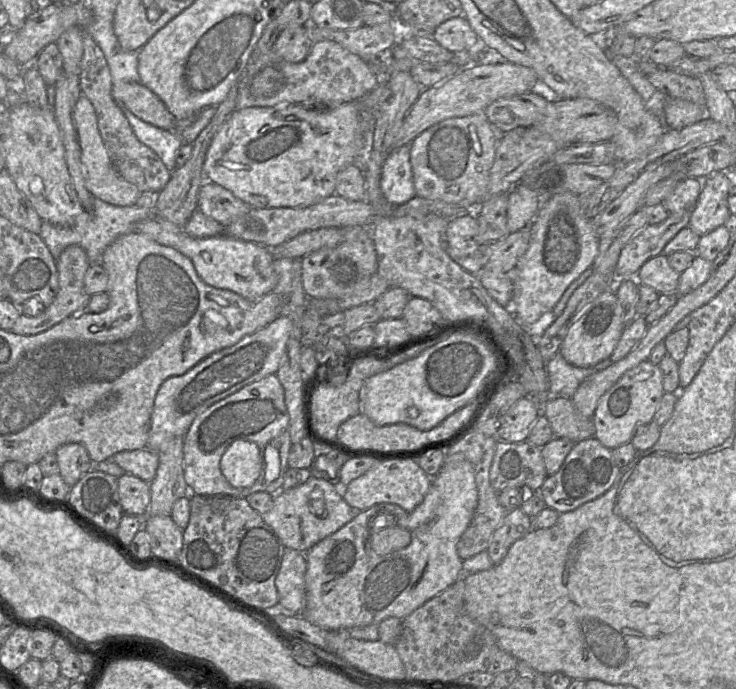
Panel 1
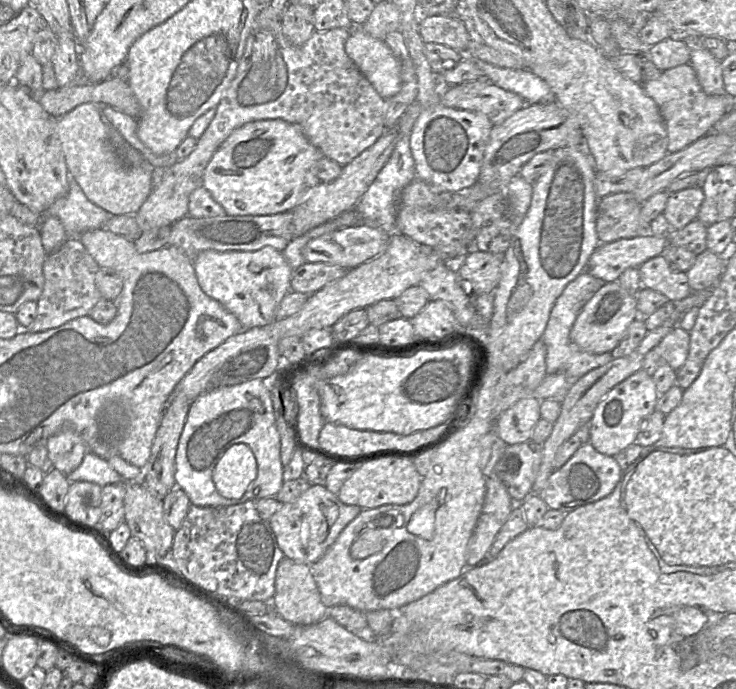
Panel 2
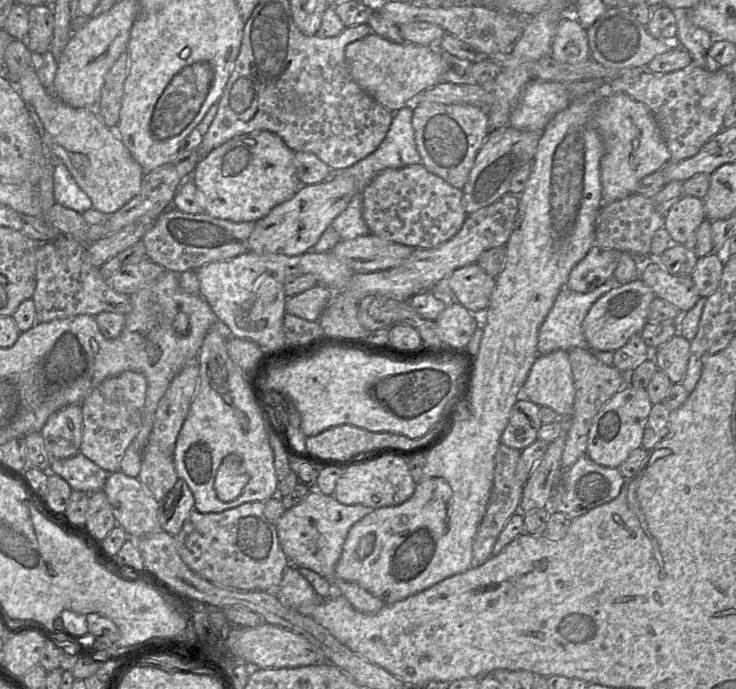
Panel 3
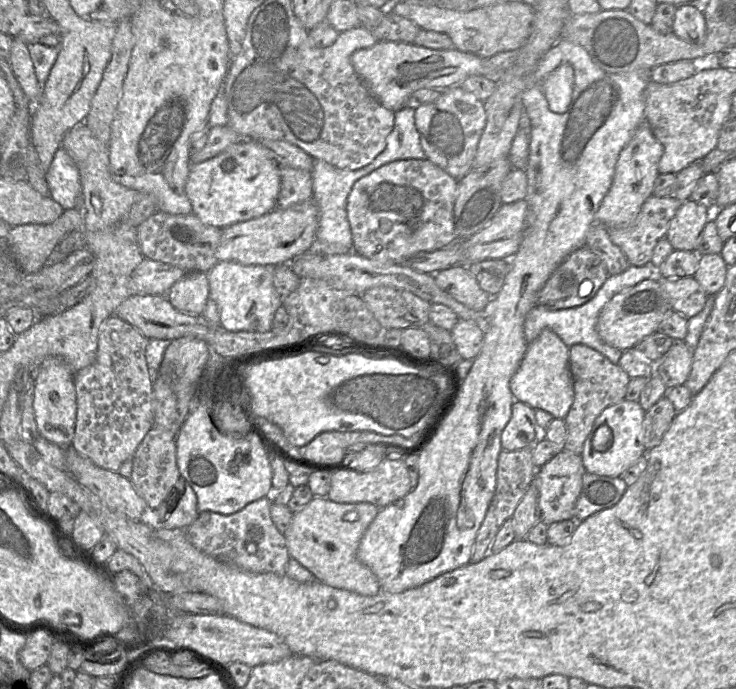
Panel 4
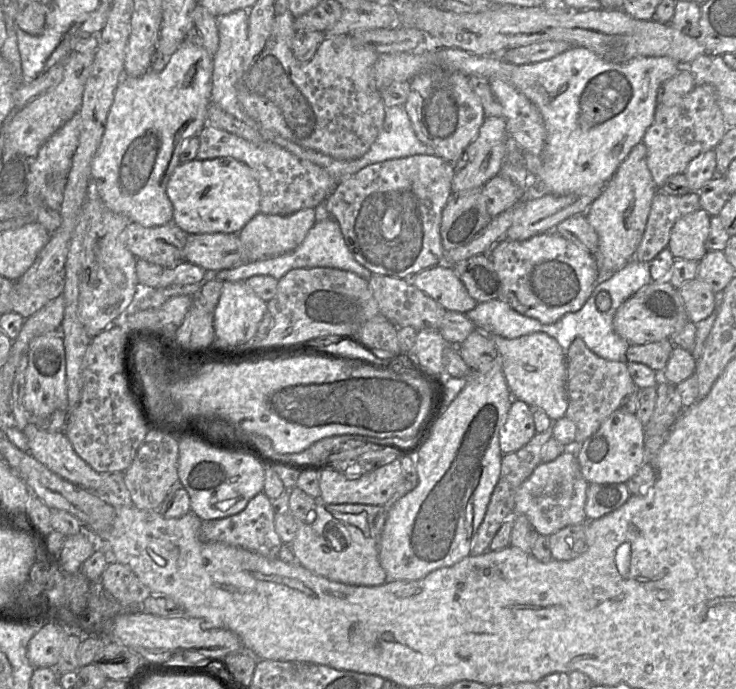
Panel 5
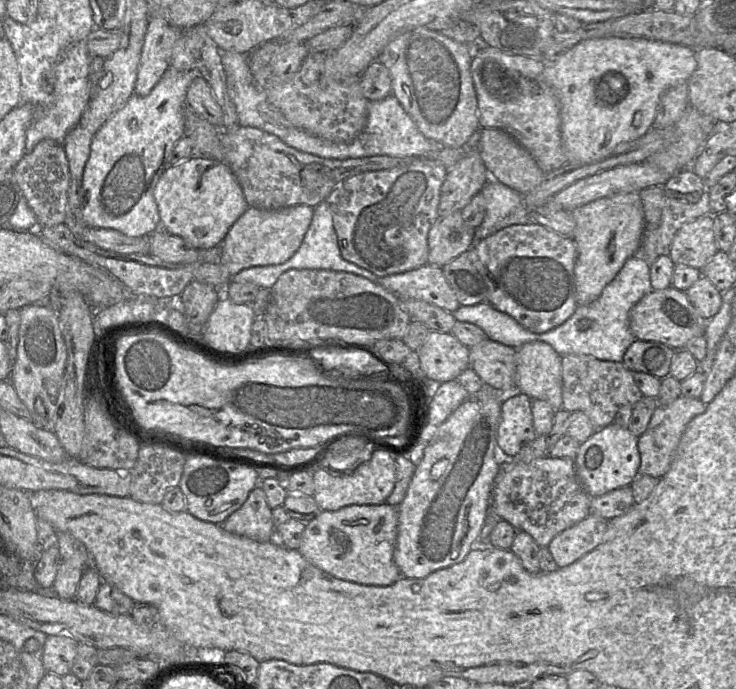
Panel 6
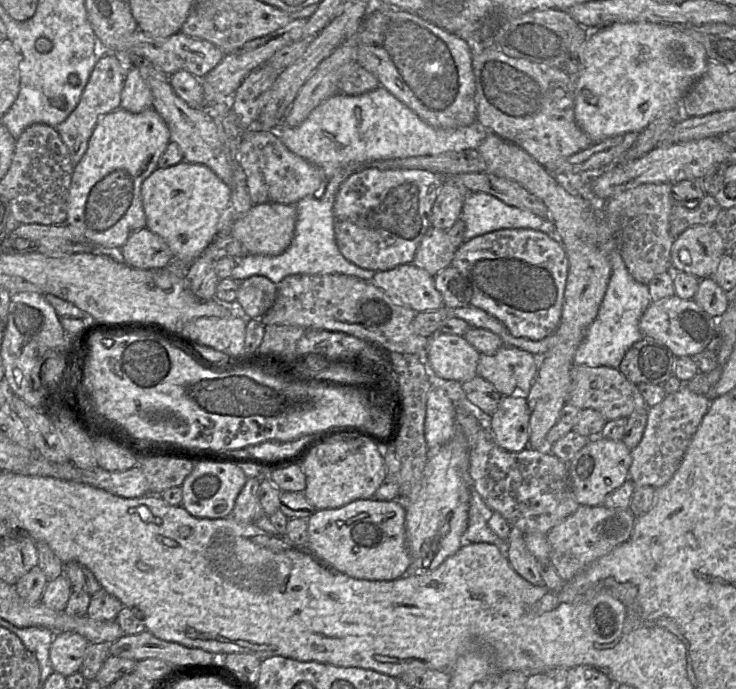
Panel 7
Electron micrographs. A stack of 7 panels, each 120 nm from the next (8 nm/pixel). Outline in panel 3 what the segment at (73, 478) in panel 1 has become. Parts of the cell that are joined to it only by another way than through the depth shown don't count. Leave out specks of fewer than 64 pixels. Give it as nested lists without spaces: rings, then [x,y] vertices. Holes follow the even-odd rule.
[[[80,405],[65,406],[50,415],[40,433],[51,459],[66,459],[79,453],[82,436]]]

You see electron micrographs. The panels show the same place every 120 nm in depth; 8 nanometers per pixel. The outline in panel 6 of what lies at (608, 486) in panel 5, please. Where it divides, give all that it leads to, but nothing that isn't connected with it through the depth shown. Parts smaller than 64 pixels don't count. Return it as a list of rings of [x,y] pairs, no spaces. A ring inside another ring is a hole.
[[[623,486],[601,496],[591,497],[590,510],[609,520],[625,514],[634,504],[631,487]]]

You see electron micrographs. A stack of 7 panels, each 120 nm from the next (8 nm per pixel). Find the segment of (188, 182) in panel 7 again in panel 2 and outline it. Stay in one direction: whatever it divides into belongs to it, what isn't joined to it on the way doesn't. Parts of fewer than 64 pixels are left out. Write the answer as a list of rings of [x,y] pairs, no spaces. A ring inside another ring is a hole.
[[[282,119],[258,120],[249,122],[233,131],[230,136],[221,144],[211,157],[207,164],[204,174],[202,186],[209,191],[213,199],[219,203],[225,210],[225,214],[229,216],[261,216],[275,215],[287,211],[291,211],[304,199],[311,191],[313,191],[321,182],[316,176],[316,164],[323,158],[323,154],[313,146],[307,139],[301,128],[295,124],[291,124]]]

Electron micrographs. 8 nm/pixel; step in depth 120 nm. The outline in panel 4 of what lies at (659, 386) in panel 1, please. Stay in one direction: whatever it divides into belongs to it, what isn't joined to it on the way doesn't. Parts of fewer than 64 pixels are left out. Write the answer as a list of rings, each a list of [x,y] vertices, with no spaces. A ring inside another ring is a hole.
[[[623,399],[608,406],[597,417],[587,436],[581,453],[586,472],[602,476],[619,477],[641,456],[647,453],[643,443],[644,409],[638,401]]]

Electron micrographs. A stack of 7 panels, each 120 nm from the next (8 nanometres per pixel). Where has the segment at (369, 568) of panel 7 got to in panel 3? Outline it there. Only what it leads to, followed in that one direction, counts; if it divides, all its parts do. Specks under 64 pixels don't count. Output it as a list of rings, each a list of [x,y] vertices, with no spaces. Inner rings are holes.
[[[310,490],[302,502],[286,509],[276,523],[279,543],[290,565],[318,573],[331,583],[335,594],[341,594],[357,611],[366,614],[378,612],[385,604],[357,583],[340,579],[336,575],[336,566],[350,528],[372,510],[360,504],[343,505],[333,495],[326,496],[317,490]]]

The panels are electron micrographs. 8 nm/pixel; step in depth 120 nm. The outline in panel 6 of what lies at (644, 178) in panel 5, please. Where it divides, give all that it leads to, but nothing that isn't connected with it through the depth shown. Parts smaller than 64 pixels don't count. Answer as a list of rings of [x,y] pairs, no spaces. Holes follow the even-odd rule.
[[[639,192],[619,193],[599,198],[572,211],[575,229],[572,235],[577,248],[574,268],[577,306],[595,301],[604,287],[637,251],[644,228],[644,213]]]

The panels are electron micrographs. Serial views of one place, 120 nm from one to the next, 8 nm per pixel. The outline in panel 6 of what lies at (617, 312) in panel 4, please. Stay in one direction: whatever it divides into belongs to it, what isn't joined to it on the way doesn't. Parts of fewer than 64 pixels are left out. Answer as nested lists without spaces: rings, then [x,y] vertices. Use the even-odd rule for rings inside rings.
[[[669,286],[652,290],[639,300],[629,312],[629,325],[636,339],[660,342],[678,350],[689,340],[705,335],[707,320],[691,304],[685,292]]]

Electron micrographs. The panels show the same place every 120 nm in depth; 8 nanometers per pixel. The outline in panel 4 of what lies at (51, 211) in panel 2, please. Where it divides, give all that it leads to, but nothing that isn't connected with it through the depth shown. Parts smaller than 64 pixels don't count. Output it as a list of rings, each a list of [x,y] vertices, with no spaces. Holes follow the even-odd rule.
[[[59,147],[55,152],[53,161],[45,172],[45,179],[49,187],[49,197],[64,210],[81,205],[82,186],[79,170],[64,148]]]

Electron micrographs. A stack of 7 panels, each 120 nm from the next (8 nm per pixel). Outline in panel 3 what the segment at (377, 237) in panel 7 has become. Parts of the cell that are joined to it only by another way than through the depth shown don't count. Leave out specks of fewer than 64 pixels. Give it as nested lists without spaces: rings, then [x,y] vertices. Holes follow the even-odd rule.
[[[418,163],[379,172],[363,191],[362,216],[370,234],[413,248],[429,249],[457,234],[467,214],[462,190]]]

